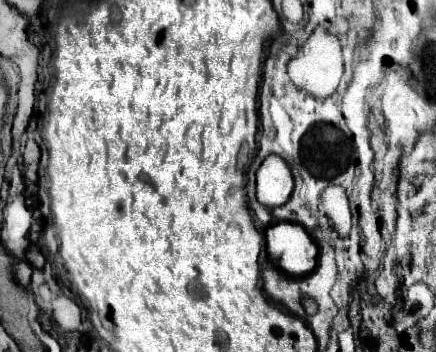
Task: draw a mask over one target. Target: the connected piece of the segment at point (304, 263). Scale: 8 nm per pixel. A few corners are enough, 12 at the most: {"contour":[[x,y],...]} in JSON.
{"contour":[[302,225],[266,229],[268,257],[300,277],[316,267],[316,241]]}

